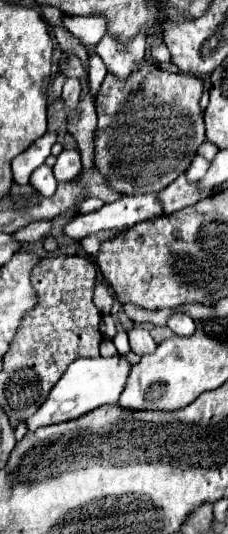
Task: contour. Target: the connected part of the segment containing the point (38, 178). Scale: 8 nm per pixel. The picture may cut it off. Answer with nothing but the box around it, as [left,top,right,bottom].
[30,164,58,196]

